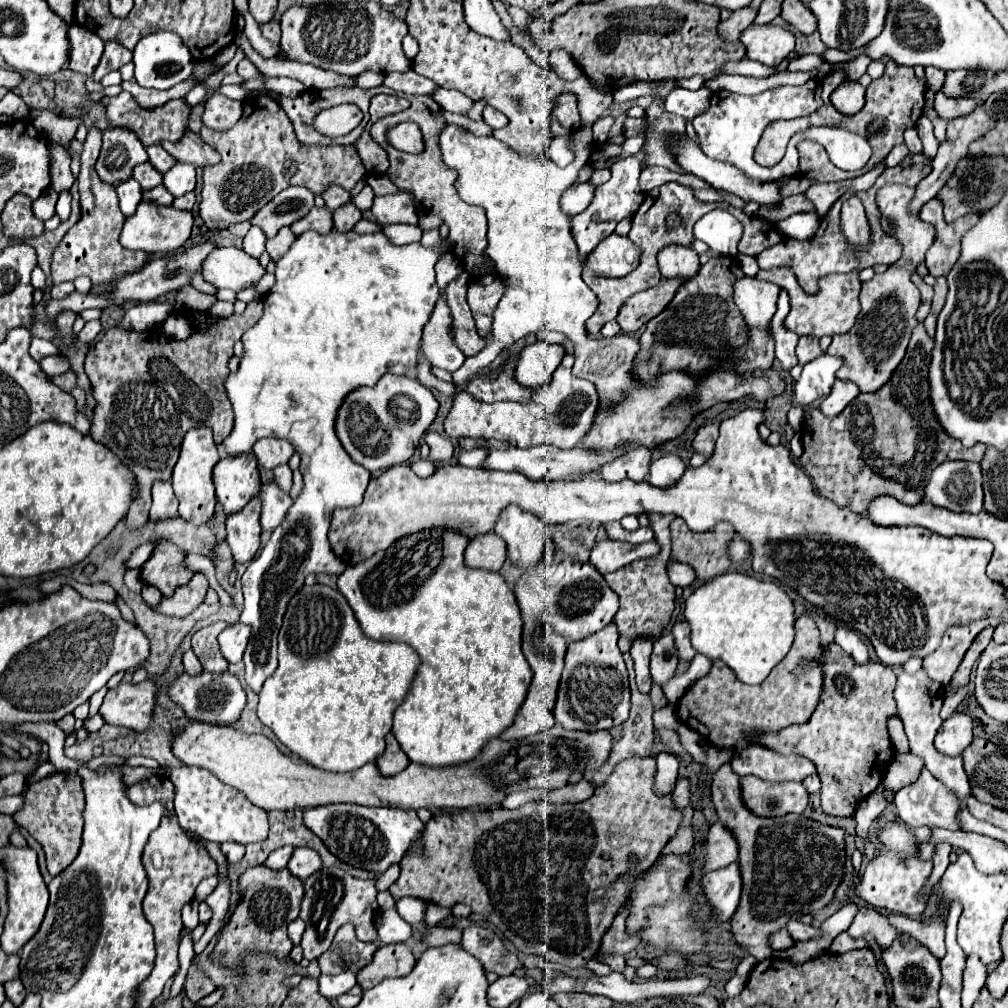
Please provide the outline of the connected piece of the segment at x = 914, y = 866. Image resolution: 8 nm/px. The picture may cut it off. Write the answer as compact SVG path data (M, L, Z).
M894 824L882 830L876 830L878 842L882 842L880 852L872 858L854 886L854 894L874 908L886 908L904 916L920 916L930 900L930 894L922 894L922 888L932 874L932 860L922 860L916 854L916 836L910 828Z

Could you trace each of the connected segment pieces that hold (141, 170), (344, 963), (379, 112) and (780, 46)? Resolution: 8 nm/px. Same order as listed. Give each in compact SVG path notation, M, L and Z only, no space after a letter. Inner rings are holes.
M144 162L140 166L134 168L134 178L140 182L142 190L150 190L150 188L156 188L162 184L162 174L150 164L150 162Z
M344 924L336 932L334 942L328 948L328 952L324 952L318 958L320 970L322 970L322 974L340 974L344 970L358 972L372 960L372 954L376 948L378 948L378 944L374 944L374 942L360 942L354 936L354 926Z
M378 94L372 98L372 108L370 108L370 122L376 122L378 118L386 114L398 112L398 108L408 108L410 102L406 98L398 96L388 96L388 94Z
M748 26L740 34L740 42L746 46L746 56L766 66L778 66L792 50L794 36L782 26Z

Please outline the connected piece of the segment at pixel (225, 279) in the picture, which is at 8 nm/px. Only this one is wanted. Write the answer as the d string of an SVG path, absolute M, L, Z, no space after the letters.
M218 248L208 254L208 260L204 260L202 276L216 288L240 292L254 286L264 272L266 270L258 264L258 260L252 260L252 256L248 256L244 250Z

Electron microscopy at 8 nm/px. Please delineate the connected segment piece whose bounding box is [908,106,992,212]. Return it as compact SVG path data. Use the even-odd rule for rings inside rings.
M978 106L978 108L976 108L974 112L970 112L968 116L960 116L960 118L956 118L956 120L950 122L950 126L946 128L946 140L940 144L938 154L936 154L934 160L932 160L932 172L916 186L916 198L912 198L912 202L910 202L910 206L908 206L908 212L920 212L920 208L922 208L928 200L934 198L934 194L942 188L942 184L944 184L944 182L948 180L948 176L954 172L954 166L956 166L956 162L960 160L960 156L966 156L970 142L976 140L976 138L980 138L980 136L984 136L990 128L992 128L992 120L990 120L990 116L986 114L986 110L984 110L982 106Z

